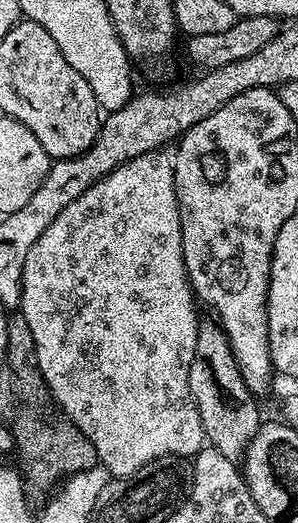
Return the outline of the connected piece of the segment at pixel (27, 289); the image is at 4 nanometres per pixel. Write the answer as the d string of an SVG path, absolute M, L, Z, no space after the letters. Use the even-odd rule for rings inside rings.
M165 152L135 156L115 168L105 178L99 179L77 200L71 200L71 204L67 204L67 208L63 208L63 212L59 212L55 220L51 220L47 232L43 232L43 236L39 236L35 244L31 244L31 252L27 252L21 277L19 313L31 327L31 336L35 336L35 356L39 360L39 372L43 372L43 380L56 409L68 421L73 422L75 428L79 428L79 432L83 432L83 436L91 440L91 444L95 444L98 463L105 466L113 478L131 476L139 472L143 464L151 464L151 460L163 456L173 454L176 458L188 459L206 445L203 424L199 420L199 412L189 391L189 369L191 360L195 360L195 340L199 325L199 317L197 318L193 311L193 306L195 307L195 295L185 274L183 260L181 217L173 183L173 158L165 155Z

